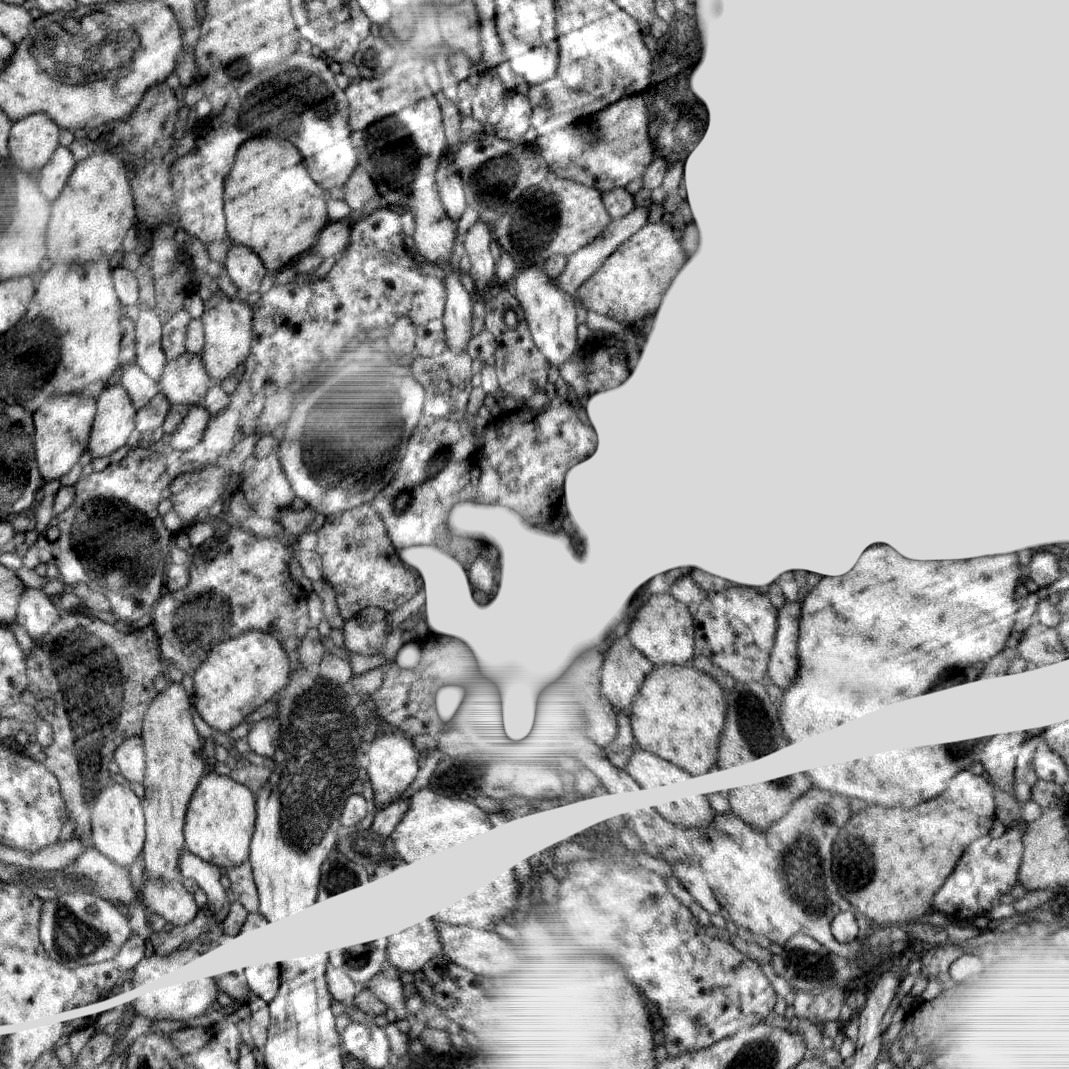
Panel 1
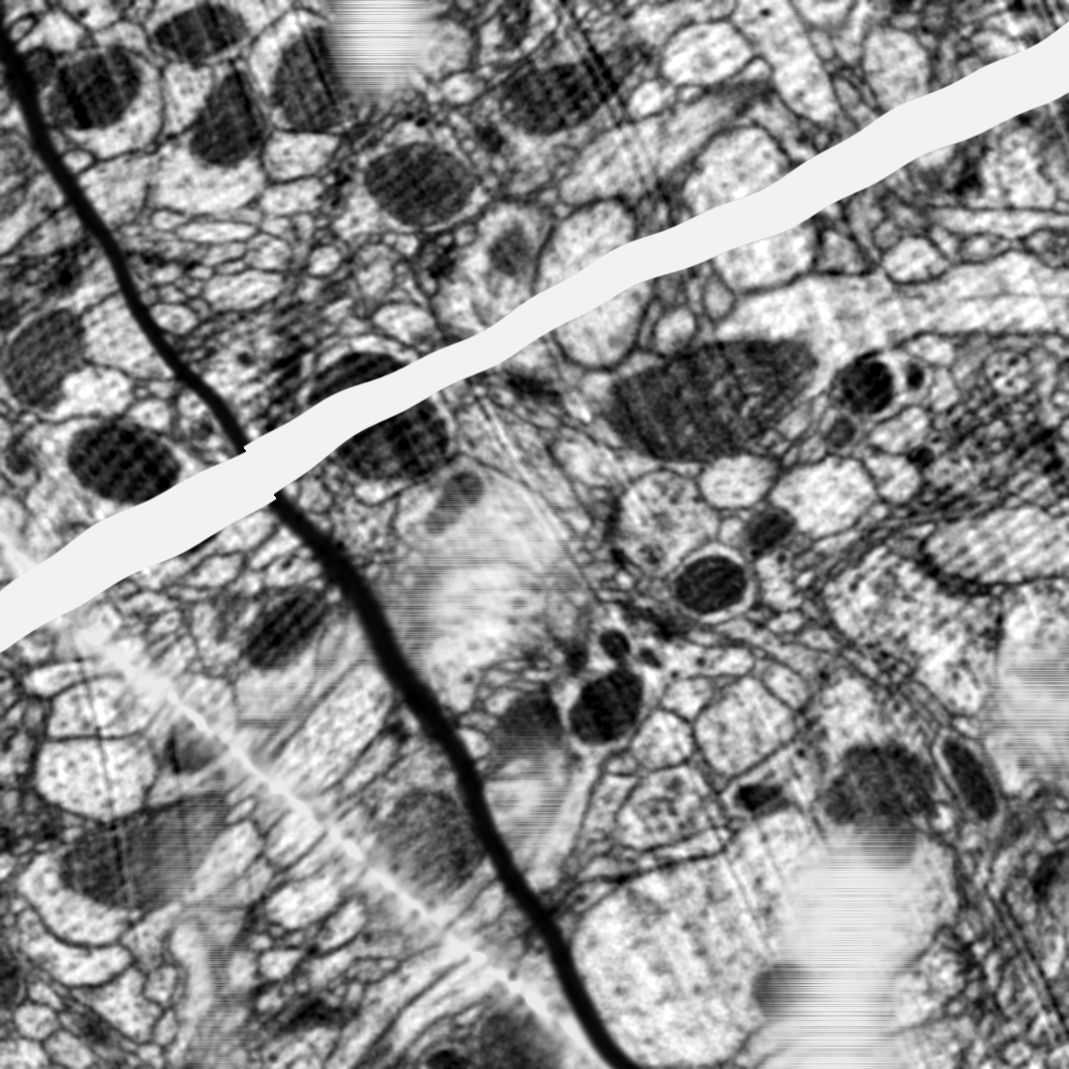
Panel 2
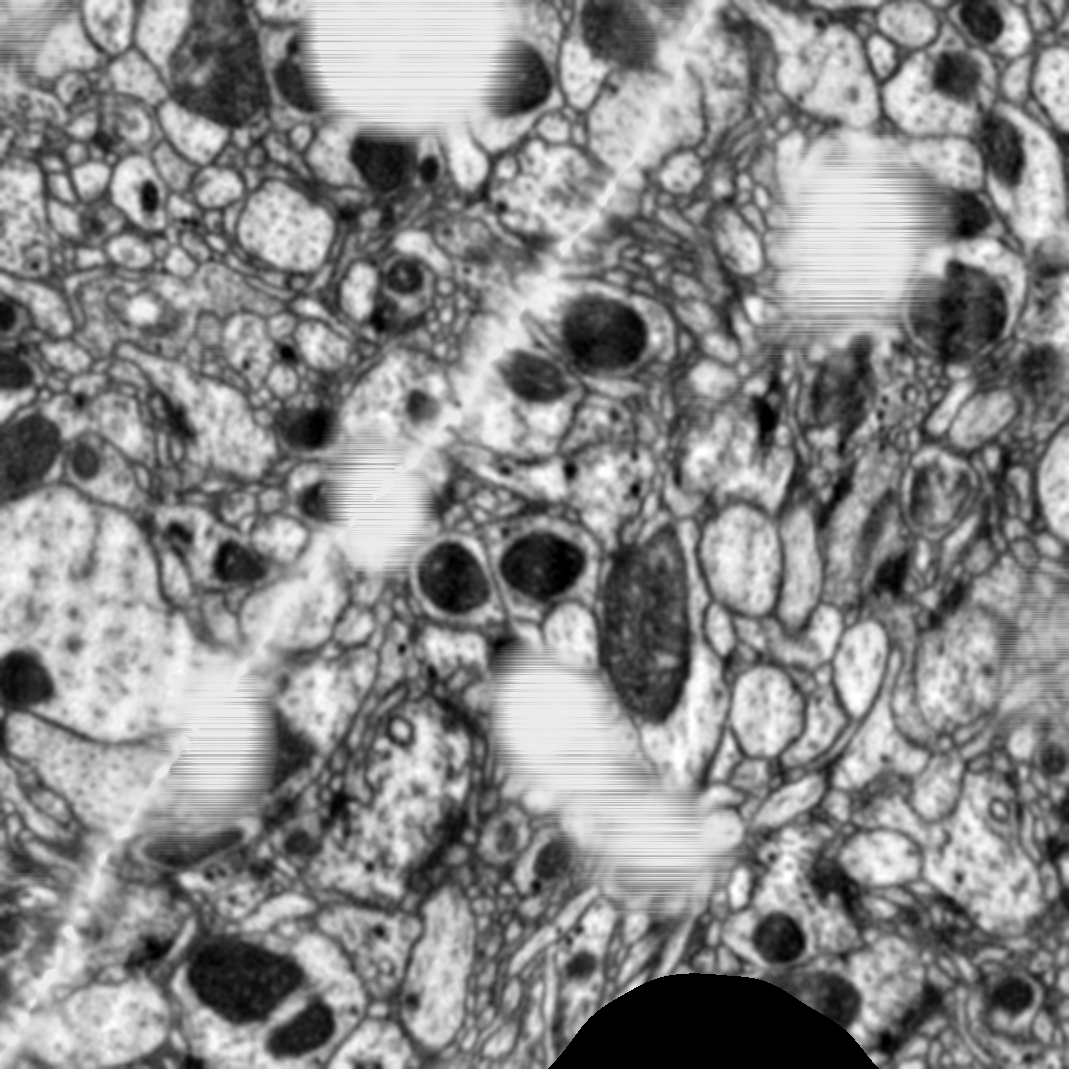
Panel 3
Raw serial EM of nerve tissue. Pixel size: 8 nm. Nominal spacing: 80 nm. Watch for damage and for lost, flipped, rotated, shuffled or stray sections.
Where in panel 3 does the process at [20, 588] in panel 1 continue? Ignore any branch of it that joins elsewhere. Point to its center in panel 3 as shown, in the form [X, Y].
[985, 414]

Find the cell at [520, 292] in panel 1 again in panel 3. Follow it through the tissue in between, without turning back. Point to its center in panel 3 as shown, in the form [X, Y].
[359, 286]

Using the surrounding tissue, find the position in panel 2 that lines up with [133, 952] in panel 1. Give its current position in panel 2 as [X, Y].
[857, 46]

